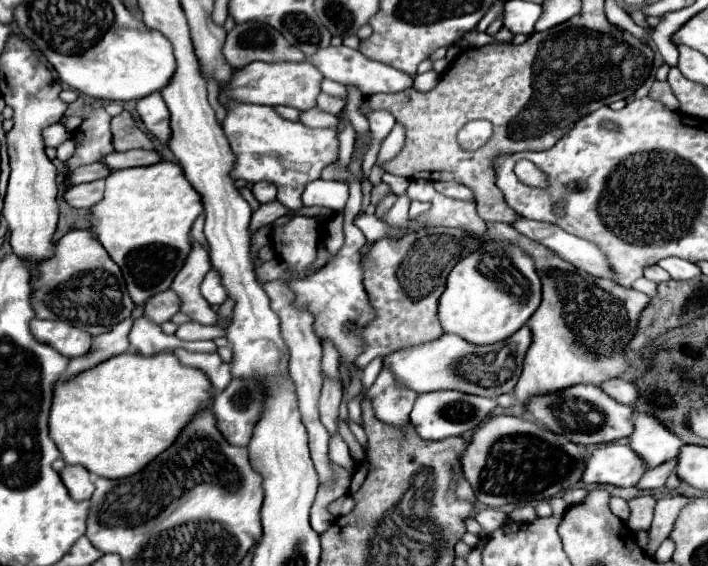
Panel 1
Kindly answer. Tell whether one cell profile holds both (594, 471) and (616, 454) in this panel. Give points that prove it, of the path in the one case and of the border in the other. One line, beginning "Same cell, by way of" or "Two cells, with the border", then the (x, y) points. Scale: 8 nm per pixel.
Same cell, by way of (606, 464)

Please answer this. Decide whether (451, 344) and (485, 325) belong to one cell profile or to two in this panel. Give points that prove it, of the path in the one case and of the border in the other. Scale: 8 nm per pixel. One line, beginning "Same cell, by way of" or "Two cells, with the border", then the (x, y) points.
Two cells, with the border (443, 332), (459, 335), (465, 342), (472, 343), (473, 346), (488, 346), (509, 340), (512, 335), (516, 334), (516, 331), (519, 331), (527, 324)

